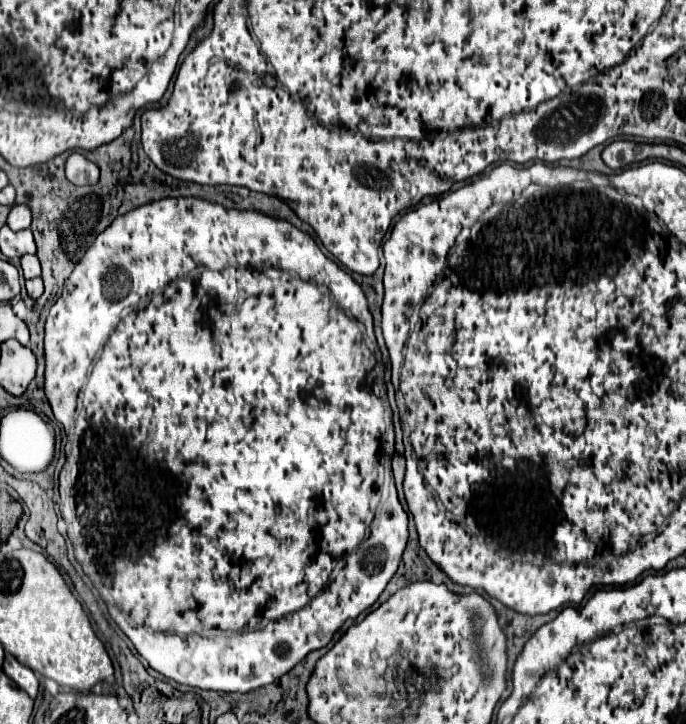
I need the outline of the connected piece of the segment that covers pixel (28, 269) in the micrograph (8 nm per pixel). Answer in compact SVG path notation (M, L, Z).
M26 254L20 258L20 266L22 266L22 272L24 272L24 278L36 278L40 276L40 262L36 256L32 254Z

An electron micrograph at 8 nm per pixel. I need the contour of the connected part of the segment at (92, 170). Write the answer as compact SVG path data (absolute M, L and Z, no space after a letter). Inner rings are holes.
M72 152L66 160L66 178L76 184L76 186L86 186L86 184L96 184L98 182L98 166L90 162L86 156L80 152Z

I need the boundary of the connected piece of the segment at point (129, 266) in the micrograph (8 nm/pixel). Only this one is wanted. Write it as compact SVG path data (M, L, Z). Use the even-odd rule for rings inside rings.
M194 196L154 200L154 202L142 204L134 210L126 212L124 216L118 216L102 234L98 234L98 238L90 244L90 248L86 250L86 254L82 256L82 260L76 264L74 272L66 280L62 296L50 308L50 314L46 320L46 338L44 338L44 358L46 358L44 390L46 390L48 402L54 410L54 416L64 424L64 430L68 436L66 464L60 472L60 514L62 514L64 522L68 522L68 538L74 546L74 556L76 556L78 564L82 566L84 574L92 580L94 588L100 592L102 600L106 602L110 618L132 640L134 648L150 664L150 668L160 672L164 678L176 680L178 684L184 684L184 686L202 688L202 690L216 690L216 692L252 692L260 686L268 686L274 680L282 678L286 672L290 672L300 660L306 658L308 652L324 648L332 640L332 634L346 620L356 620L358 614L362 614L366 608L370 608L378 600L378 596L384 592L390 578L396 574L398 564L402 560L402 552L408 542L408 516L406 516L402 504L398 502L398 494L396 494L394 486L390 486L390 496L378 514L380 486L384 484L384 474L386 474L386 454L394 454L395 433L392 412L389 408L387 409L386 420L384 402L380 396L380 388L376 384L374 370L376 370L376 360L377 363L382 363L381 354L375 345L376 348L369 349L373 350L376 358L370 358L370 350L368 350L366 342L362 342L364 334L368 334L370 338L374 336L372 314L368 310L368 300L366 300L362 288L354 282L354 278L348 272L338 268L336 262L332 262L330 258L326 258L322 254L322 250L318 248L318 244L314 242L314 238L310 234L302 232L300 228L296 228L288 220L272 218L272 216L258 212L258 210L228 210L222 204L208 202L208 200L194 198ZM124 318L128 318L128 340L118 340L116 328ZM74 388L78 388L80 394L78 394L78 404L74 402L74 406L76 406L74 414L70 416L70 390L74 390ZM374 518L376 518L376 536L370 538L370 534L372 534L370 526L372 526Z

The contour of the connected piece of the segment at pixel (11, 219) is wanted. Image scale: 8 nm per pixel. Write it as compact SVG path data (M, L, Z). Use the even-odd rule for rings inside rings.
M26 204L12 206L12 210L8 214L8 222L6 222L12 230L26 230L26 228L30 228L30 222L32 222L32 216L30 216L30 208Z

